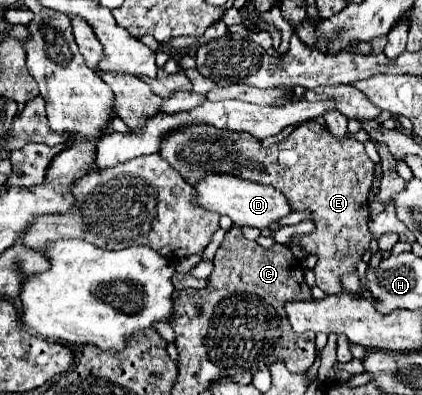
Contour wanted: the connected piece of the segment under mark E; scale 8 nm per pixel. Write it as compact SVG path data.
M306 121L294 127L294 131L282 139L276 145L264 147L260 139L252 137L250 133L242 131L230 131L230 129L216 129L212 125L200 123L200 125L186 125L176 129L174 133L166 133L160 143L160 157L166 159L182 177L186 183L196 185L200 183L206 175L212 173L224 173L224 175L236 175L240 179L248 179L254 183L266 183L276 189L280 189L294 211L312 211L312 219L316 223L316 233L310 235L294 235L296 239L308 253L318 255L318 263L314 267L316 273L316 285L328 293L328 295L338 295L344 293L346 289L342 287L342 275L356 271L356 265L360 263L362 255L366 253L370 245L370 231L368 231L368 191L374 179L374 163L364 151L364 145L356 139L348 141L338 141L332 137L330 131L326 131L324 125L316 121Z

